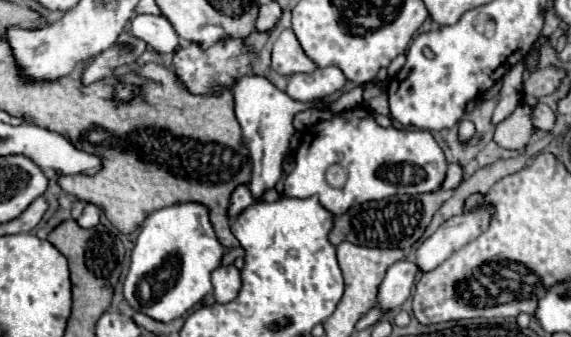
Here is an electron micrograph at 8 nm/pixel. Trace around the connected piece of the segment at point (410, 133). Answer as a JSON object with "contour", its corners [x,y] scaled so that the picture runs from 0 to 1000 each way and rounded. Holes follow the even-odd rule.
{"contour":[[[627,315],[616,326],[602,326],[585,338],[578,356],[553,362],[539,386],[529,392],[525,433],[515,457],[515,504],[497,534],[497,576],[508,588],[539,588],[557,582],[560,605],[581,629],[585,641],[602,635],[623,605],[648,599],[648,593],[673,593],[690,576],[736,576],[736,570],[760,570],[771,558],[781,522],[781,469],[774,439],[764,427],[750,386],[694,386],[694,380],[669,380],[658,368],[655,338],[641,326],[641,315]],[[578,493],[599,493],[606,504],[606,540],[599,528],[567,528]]]}

